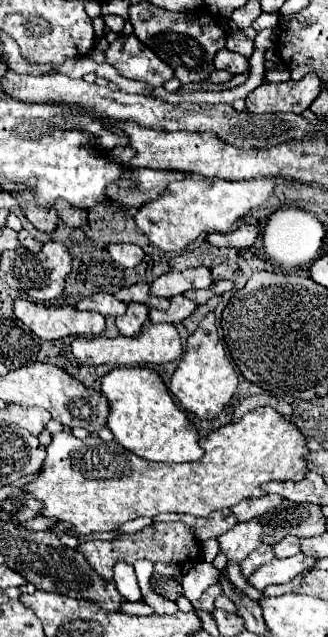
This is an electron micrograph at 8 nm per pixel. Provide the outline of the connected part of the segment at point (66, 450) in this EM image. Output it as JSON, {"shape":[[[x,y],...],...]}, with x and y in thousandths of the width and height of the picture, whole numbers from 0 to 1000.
{"shape":[[[787,639],[780,645],[744,651],[726,664],[695,664],[628,686],[616,686],[610,702],[622,714],[591,727],[463,727],[384,708],[354,692],[311,692],[293,683],[262,689],[232,689],[213,677],[159,680],[159,692],[140,699],[140,721],[122,743],[79,758],[67,768],[91,774],[110,786],[128,786],[122,808],[195,818],[220,824],[213,843],[244,843],[305,834],[366,830],[372,821],[415,812],[476,812],[488,805],[573,805],[591,812],[628,812],[634,805],[683,796],[707,796],[756,780],[799,780],[799,758],[811,755],[909,755],[939,743],[927,714],[933,686],[848,645],[829,639]]]}

